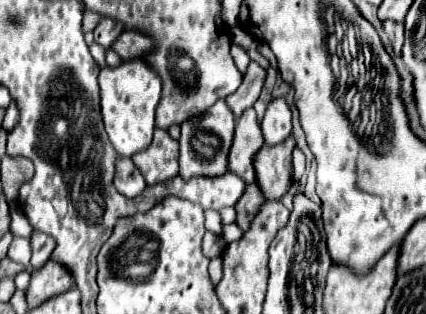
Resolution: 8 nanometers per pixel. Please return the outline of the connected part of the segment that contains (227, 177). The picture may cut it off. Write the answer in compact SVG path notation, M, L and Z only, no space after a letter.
M231 172L213 178L195 176L183 180L181 176L175 176L169 180L169 196L179 196L203 208L213 208L213 210L219 210L223 206L233 206L243 194L243 188L245 182Z

